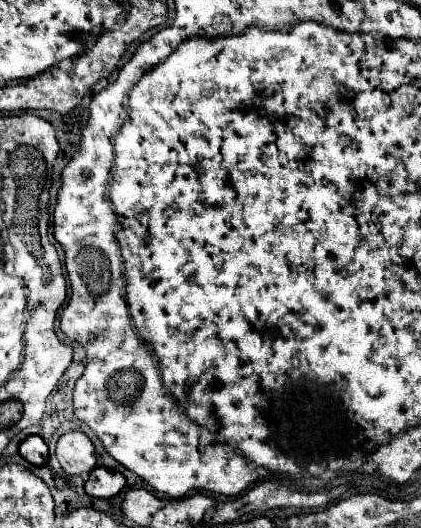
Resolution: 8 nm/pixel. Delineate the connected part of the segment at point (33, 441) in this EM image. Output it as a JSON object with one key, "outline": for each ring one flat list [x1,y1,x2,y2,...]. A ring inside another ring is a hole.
{"outline":[[30,435,26,437,22,443,20,443,20,449,18,449,20,457,24,457,28,463,32,465,44,465,48,461,48,447,44,443,42,437,38,435]]}

